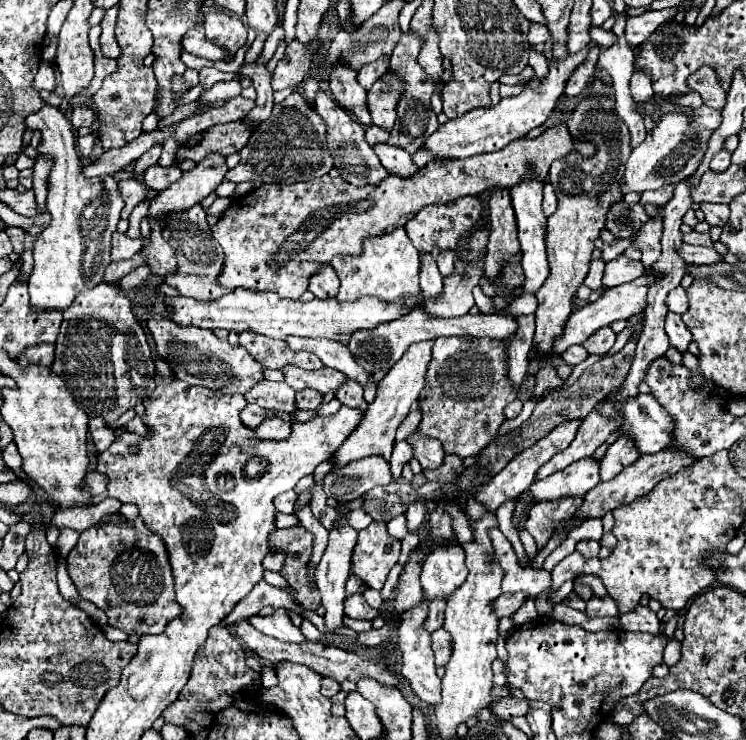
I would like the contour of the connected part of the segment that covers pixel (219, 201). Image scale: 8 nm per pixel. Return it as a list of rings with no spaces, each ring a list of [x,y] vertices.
[[[221,197],[215,199],[212,205],[208,208],[206,213],[211,216],[219,217],[221,213],[224,213],[230,204],[232,204],[233,198]]]

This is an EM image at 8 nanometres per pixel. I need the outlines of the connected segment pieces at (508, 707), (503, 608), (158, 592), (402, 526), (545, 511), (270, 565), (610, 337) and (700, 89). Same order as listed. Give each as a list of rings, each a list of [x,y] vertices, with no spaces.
[[[498,698],[496,702],[492,702],[492,712],[498,718],[510,720],[512,716],[526,716],[528,710],[528,702],[526,700],[516,700],[516,698]]]
[[[514,592],[514,594],[502,594],[492,602],[492,612],[496,618],[504,618],[510,616],[512,612],[516,612],[530,596],[524,596],[524,592]]]
[[[140,518],[132,526],[122,522],[84,530],[66,562],[80,596],[102,608],[108,624],[126,634],[160,634],[182,612],[174,600],[174,580],[164,542],[148,532]]]
[[[404,516],[392,518],[390,522],[386,522],[386,530],[388,530],[388,534],[390,534],[392,538],[402,540],[402,538],[408,534],[408,530],[406,530],[406,518],[404,518]]]
[[[574,496],[560,498],[554,502],[540,502],[530,510],[524,528],[534,536],[538,548],[542,548],[552,538],[554,528],[560,522],[572,518],[572,514],[576,512],[576,508],[580,508],[580,504],[582,498],[574,498]]]
[[[268,554],[264,558],[264,568],[272,570],[272,572],[280,572],[282,562],[284,562],[284,554]]]
[[[604,326],[600,330],[596,330],[586,342],[584,342],[584,348],[590,352],[590,354],[606,354],[616,342],[616,334],[612,332],[610,326]]]
[[[702,66],[696,74],[692,74],[688,78],[688,86],[694,88],[702,96],[704,104],[710,104],[712,108],[718,108],[718,110],[724,108],[726,92],[720,88],[720,84],[718,84],[716,74],[714,74],[712,68]]]

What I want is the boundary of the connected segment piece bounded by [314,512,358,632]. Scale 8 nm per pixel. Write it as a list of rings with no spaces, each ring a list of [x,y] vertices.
[[[340,512],[340,522],[334,530],[330,530],[330,542],[328,542],[328,548],[316,568],[316,586],[318,586],[318,592],[322,596],[322,606],[326,608],[326,614],[324,614],[324,622],[326,622],[326,628],[328,630],[338,630],[338,628],[344,628],[344,598],[346,598],[346,592],[344,592],[344,584],[348,580],[348,574],[350,574],[350,566],[352,566],[352,550],[356,546],[356,538],[358,538],[358,532],[354,528],[350,528],[346,524],[346,512]]]

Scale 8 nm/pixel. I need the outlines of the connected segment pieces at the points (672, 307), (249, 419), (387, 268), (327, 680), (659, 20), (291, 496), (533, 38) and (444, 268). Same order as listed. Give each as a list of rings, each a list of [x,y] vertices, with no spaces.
[[[676,286],[668,298],[666,298],[666,304],[668,304],[668,310],[670,312],[676,312],[676,314],[682,314],[686,312],[688,308],[688,298],[686,298],[686,290],[682,286]]]
[[[248,404],[242,412],[240,412],[240,420],[246,424],[246,428],[256,428],[262,420],[266,420],[266,414],[260,406],[256,404]]]
[[[396,228],[390,234],[364,238],[360,256],[334,256],[332,268],[340,278],[340,290],[336,296],[338,302],[352,302],[364,296],[376,296],[384,302],[400,300],[406,306],[412,306],[420,294],[420,254],[408,240],[404,228]]]
[[[324,677],[321,683],[321,693],[327,698],[331,698],[341,690],[340,683],[331,677]]]
[[[668,8],[668,10],[646,10],[640,16],[626,16],[626,28],[624,28],[624,38],[628,42],[628,46],[638,46],[642,44],[652,30],[656,30],[660,24],[664,24],[666,20],[674,18],[678,12],[678,8]]]
[[[286,492],[274,498],[274,506],[282,514],[292,514],[294,512],[294,502],[296,502],[296,492]]]
[[[530,22],[530,30],[528,30],[528,42],[534,46],[538,42],[548,42],[550,40],[550,32],[544,24],[536,24],[536,22]]]
[[[440,252],[438,268],[440,268],[442,276],[450,276],[454,272],[454,260],[456,260],[456,256],[452,256],[452,252]]]

